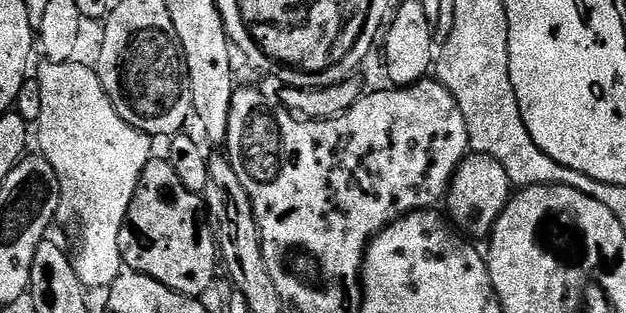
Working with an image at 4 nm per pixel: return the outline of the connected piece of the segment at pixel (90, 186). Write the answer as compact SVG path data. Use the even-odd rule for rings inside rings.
M77 60L68 62L51 62L46 61L45 67L41 70L39 81L41 83L41 91L43 92L43 112L39 116L39 120L35 123L35 142L38 142L39 152L51 164L51 168L55 168L55 176L59 176L59 188L61 189L62 199L67 203L67 210L77 217L77 222L81 225L81 239L77 242L77 254L72 259L73 266L77 270L78 276L83 283L91 284L91 282L105 282L104 284L112 284L116 278L123 273L123 263L121 253L119 252L119 232L125 223L127 212L133 203L133 197L137 191L137 185L141 179L143 168L147 168L149 159L154 157L153 150L154 139L150 135L144 134L142 130L136 130L131 124L127 124L127 120L123 120L119 116L119 112L113 107L112 100L107 96L107 92L103 88L98 71L96 69L88 70L85 66L80 66Z

